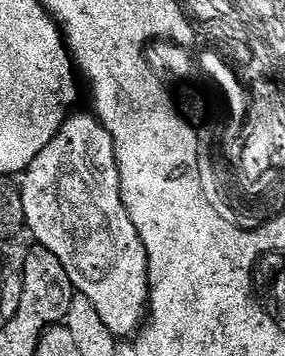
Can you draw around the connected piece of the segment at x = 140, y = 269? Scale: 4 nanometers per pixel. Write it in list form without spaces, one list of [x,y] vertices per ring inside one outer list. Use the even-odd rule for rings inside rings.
[[[80,112],[70,115],[55,138],[39,150],[39,158],[35,158],[20,177],[25,228],[40,247],[51,250],[51,254],[63,262],[63,270],[67,270],[74,289],[91,298],[91,306],[95,306],[107,330],[115,337],[129,338],[142,327],[149,307],[147,250],[121,201],[121,179],[113,139],[96,115]]]

